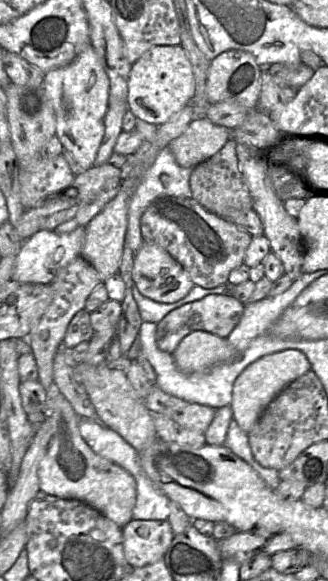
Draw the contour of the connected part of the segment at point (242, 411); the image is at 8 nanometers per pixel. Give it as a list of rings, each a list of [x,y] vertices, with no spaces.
[[[286,349],[266,355],[247,366],[234,382],[231,409],[233,419],[248,433],[271,401],[290,383],[311,370],[307,356],[297,349]]]

